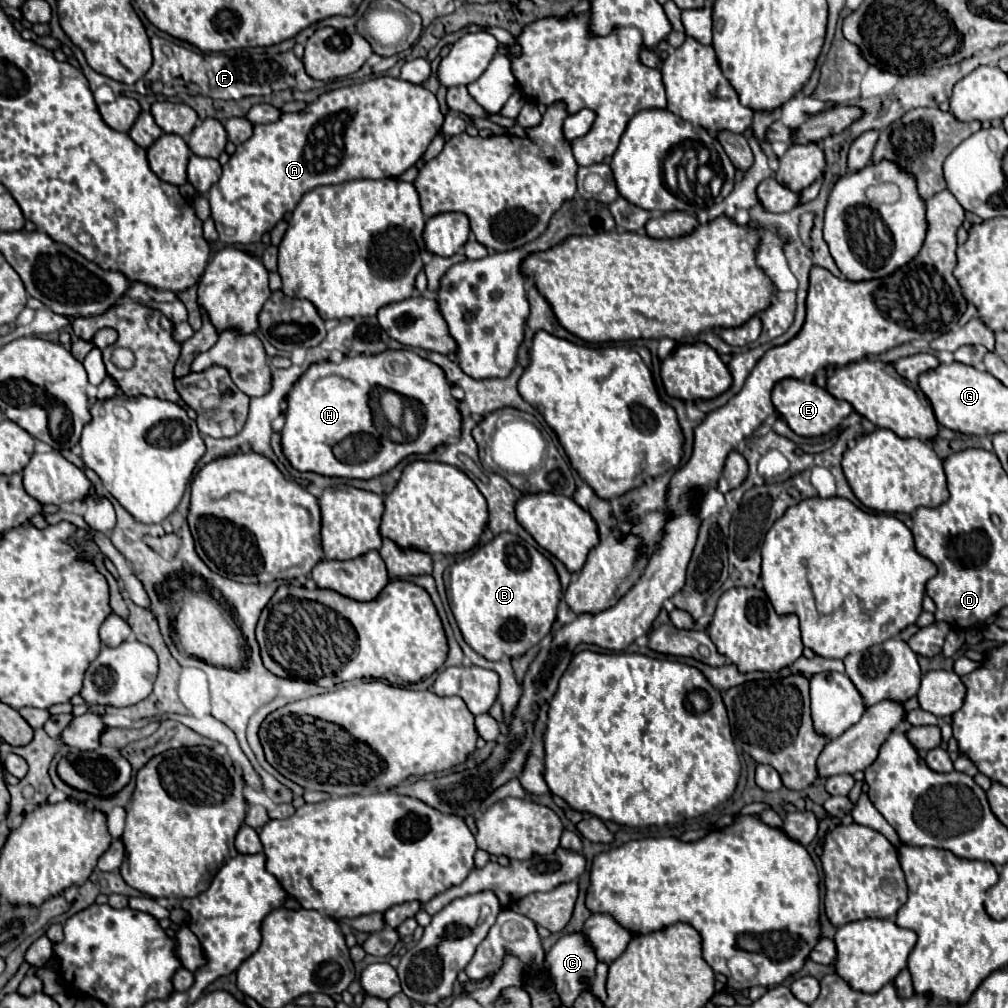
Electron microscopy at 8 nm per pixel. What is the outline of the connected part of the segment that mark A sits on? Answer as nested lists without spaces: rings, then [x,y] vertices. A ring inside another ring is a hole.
[[[379,77],[379,79],[371,79],[367,83],[359,83],[359,85],[351,85],[351,87],[343,87],[343,89],[335,89],[335,91],[329,91],[329,93],[323,93],[315,103],[307,105],[303,111],[299,113],[283,113],[279,121],[275,123],[265,123],[265,125],[255,125],[255,131],[253,131],[253,137],[247,139],[245,143],[241,143],[237,147],[237,151],[231,155],[229,163],[223,167],[223,175],[221,179],[209,189],[209,203],[211,203],[211,217],[215,221],[215,227],[219,231],[219,239],[225,243],[225,245],[247,245],[247,243],[255,243],[263,237],[263,233],[271,231],[287,211],[293,211],[299,203],[299,199],[313,191],[315,187],[319,185],[337,185],[337,183],[347,183],[347,181],[353,181],[353,179],[383,179],[383,177],[397,177],[401,175],[403,171],[407,171],[411,165],[415,165],[421,155],[425,153],[427,145],[433,141],[433,137],[441,131],[441,125],[443,125],[443,113],[439,111],[439,103],[437,103],[437,97],[425,89],[423,85],[415,85],[415,83],[409,83],[409,81],[403,81],[403,79],[395,79],[395,77]],[[227,229],[233,229],[233,235],[227,237],[225,231]]]

